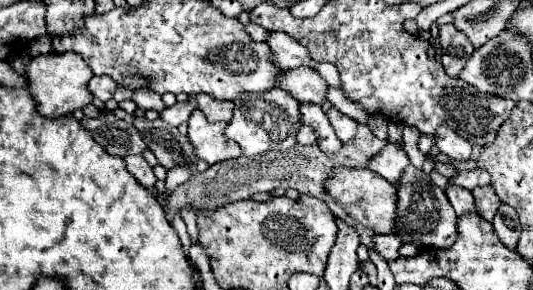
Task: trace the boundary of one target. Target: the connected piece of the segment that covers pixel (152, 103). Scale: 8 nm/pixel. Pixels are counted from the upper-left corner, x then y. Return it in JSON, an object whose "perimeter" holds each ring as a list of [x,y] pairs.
{"perimeter":[[[140,88],[136,94],[134,94],[134,102],[144,108],[144,110],[156,110],[158,114],[164,112],[166,104],[162,100],[162,94],[154,92],[154,90],[148,90],[148,88]]]}

